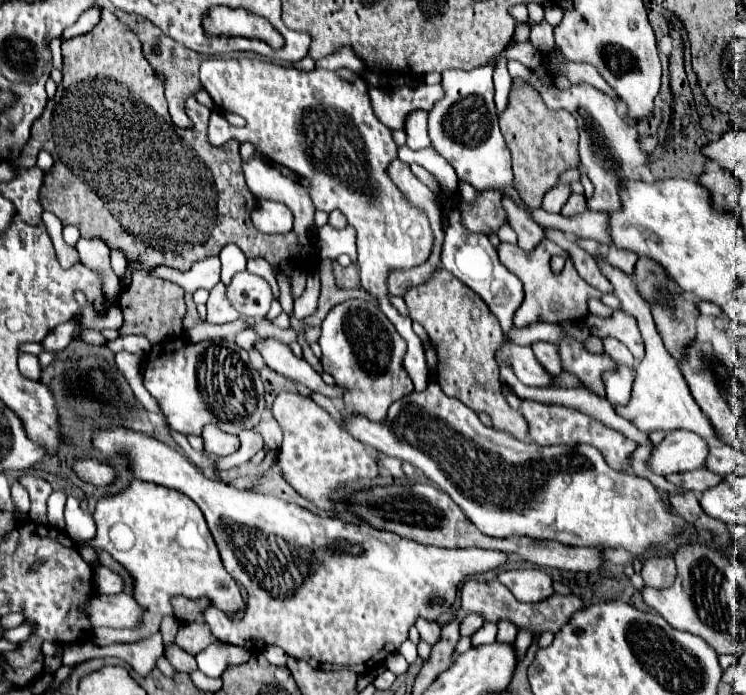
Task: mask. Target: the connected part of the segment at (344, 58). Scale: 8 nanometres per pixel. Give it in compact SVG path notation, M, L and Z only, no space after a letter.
M345 47L345 49L337 49L335 53L323 57L317 61L319 67L325 67L325 69L341 69L341 67L347 67L351 71L357 71L359 75L365 71L365 63L363 59L351 49L351 47Z

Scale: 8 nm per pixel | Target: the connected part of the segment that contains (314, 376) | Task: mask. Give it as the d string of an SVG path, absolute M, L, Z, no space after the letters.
M259 339L255 347L273 371L277 371L317 393L323 393L329 399L341 399L345 395L345 389L341 389L339 385L327 385L305 357L293 355L289 345L281 343L277 339Z

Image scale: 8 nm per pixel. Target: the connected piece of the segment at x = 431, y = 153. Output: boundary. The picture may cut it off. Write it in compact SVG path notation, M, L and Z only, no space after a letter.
M403 145L399 149L399 159L403 163L417 163L417 165L425 167L429 173L433 173L441 181L441 187L445 189L445 193L455 193L457 191L459 179L457 179L455 169L433 147L413 151L407 145Z

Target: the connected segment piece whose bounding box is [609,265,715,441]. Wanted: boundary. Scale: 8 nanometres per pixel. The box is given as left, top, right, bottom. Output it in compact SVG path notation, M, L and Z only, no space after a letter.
M609 265L609 273L613 273L615 295L621 299L623 311L637 317L639 331L643 335L645 351L647 351L643 361L637 365L637 377L635 377L635 383L633 383L629 403L627 405L613 405L613 409L645 433L649 433L653 429L663 429L665 433L669 433L673 429L689 429L689 431L693 431L693 433L697 433L697 435L701 435L703 439L709 441L711 437L715 437L715 431L713 431L709 419L701 413L693 395L689 393L689 385L685 385L685 377L681 375L677 361L667 353L667 349L665 349L665 345L663 345L663 341L661 341L661 337L655 329L655 321L651 317L649 305L639 297L635 283L629 275L625 275L623 271L619 271L611 265Z

